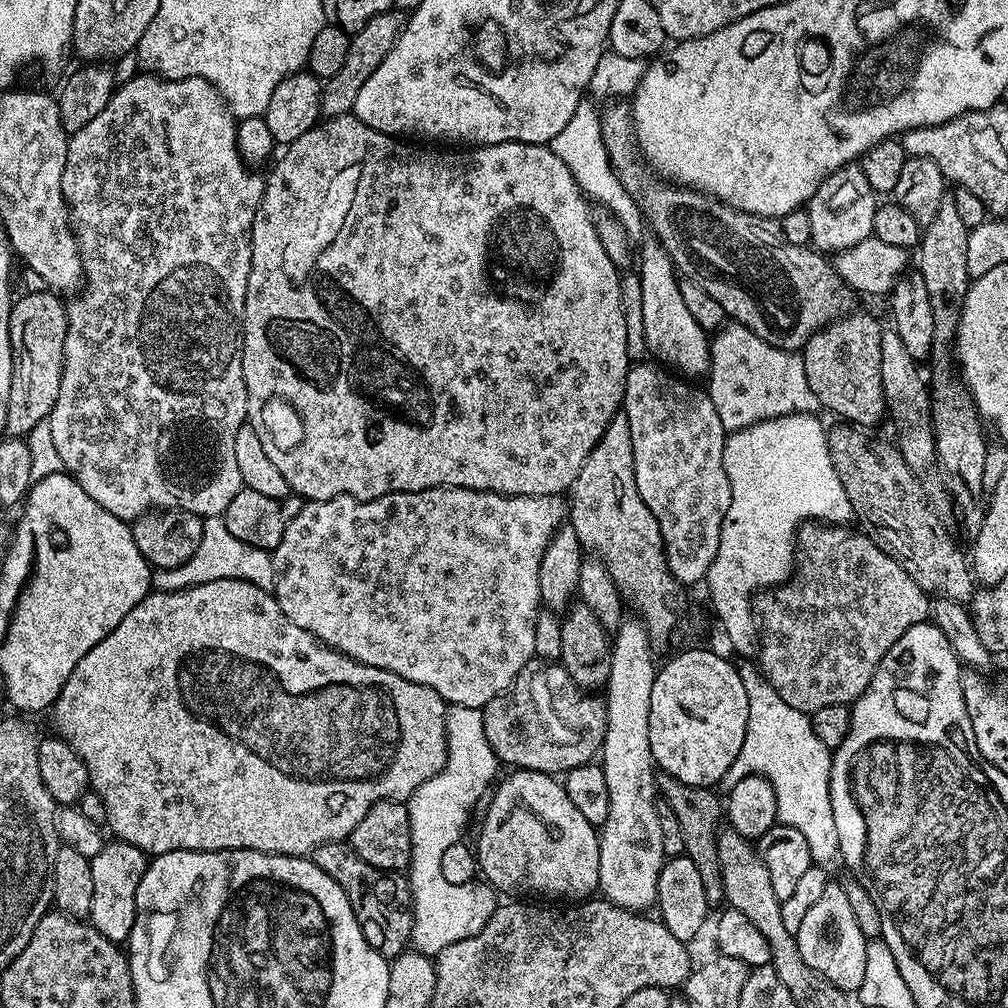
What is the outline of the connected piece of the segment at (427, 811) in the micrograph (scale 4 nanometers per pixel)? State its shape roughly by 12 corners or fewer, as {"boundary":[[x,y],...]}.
{"boundary":[[481,709],[446,714],[444,768],[406,801],[412,900],[442,878],[498,761]]}

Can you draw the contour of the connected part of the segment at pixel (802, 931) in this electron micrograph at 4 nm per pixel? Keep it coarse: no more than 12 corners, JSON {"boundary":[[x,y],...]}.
{"boundary":[[828,883],[794,935],[802,962],[859,993],[868,940],[843,883]]}

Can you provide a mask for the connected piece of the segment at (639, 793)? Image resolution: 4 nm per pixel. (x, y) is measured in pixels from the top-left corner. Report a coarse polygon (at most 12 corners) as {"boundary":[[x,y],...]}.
{"boundary":[[639,618],[612,640],[599,891],[656,902],[666,855],[650,750],[658,664]]}

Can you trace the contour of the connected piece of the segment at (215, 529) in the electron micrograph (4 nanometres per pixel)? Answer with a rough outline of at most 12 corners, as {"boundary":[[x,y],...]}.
{"boundary":[[204,522],[182,566],[155,569],[152,588],[173,592],[218,578],[276,587],[272,552]]}

